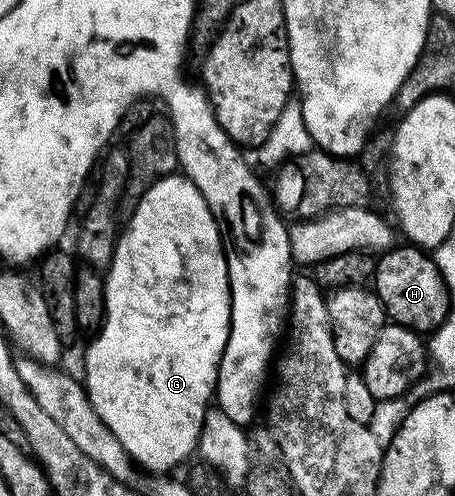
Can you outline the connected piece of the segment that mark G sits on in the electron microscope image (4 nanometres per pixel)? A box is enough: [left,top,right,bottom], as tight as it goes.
[83,176,233,472]

